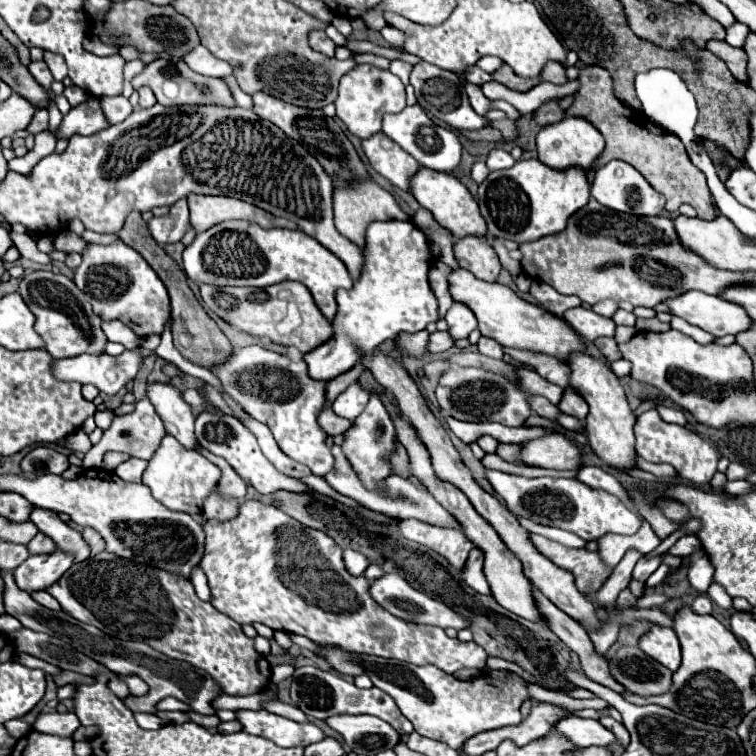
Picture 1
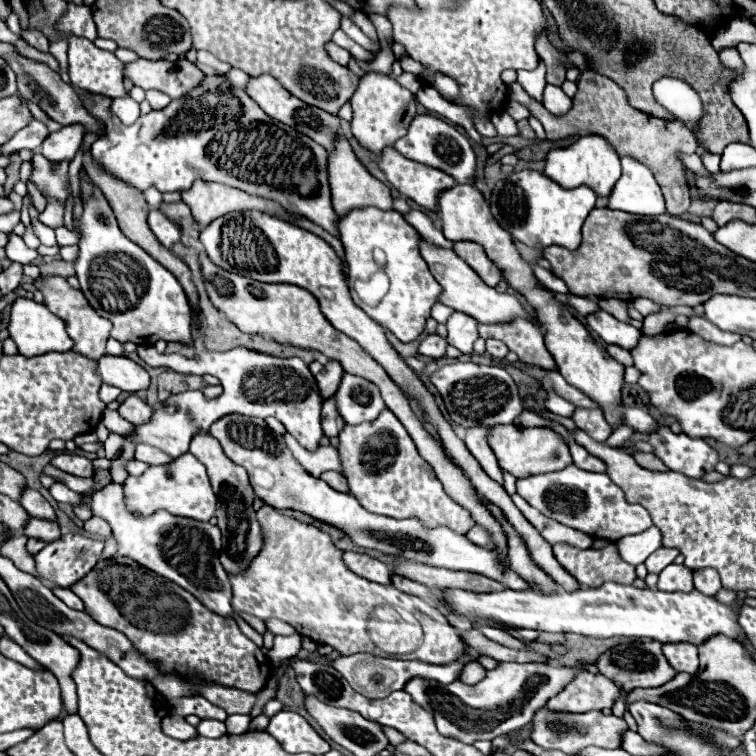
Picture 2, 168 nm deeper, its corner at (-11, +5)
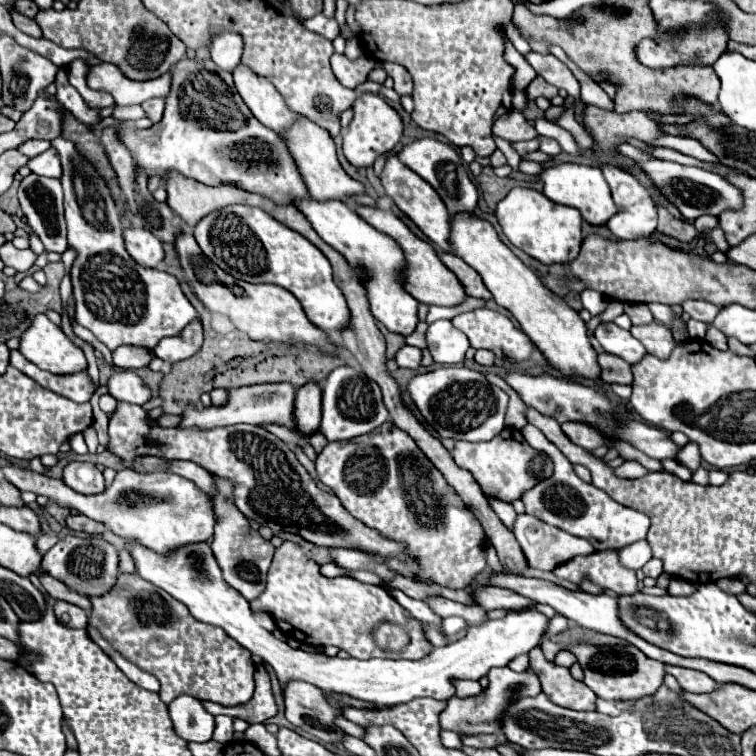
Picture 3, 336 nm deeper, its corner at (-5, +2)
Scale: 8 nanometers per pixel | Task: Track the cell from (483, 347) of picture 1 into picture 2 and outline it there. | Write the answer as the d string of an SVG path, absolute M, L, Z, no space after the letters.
M486 340L486 352L492 358L502 360L508 354L508 346L504 346L504 342L500 342L500 340Z

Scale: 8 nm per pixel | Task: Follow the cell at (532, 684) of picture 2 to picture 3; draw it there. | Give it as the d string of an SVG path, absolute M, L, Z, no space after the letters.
M508 667L490 669L490 685L476 697L470 699L448 699L446 709L440 713L440 727L448 731L456 731L458 735L480 735L480 733L498 733L500 731L500 715L508 705L508 699L514 697L532 697L540 691L540 679L532 671L516 673Z

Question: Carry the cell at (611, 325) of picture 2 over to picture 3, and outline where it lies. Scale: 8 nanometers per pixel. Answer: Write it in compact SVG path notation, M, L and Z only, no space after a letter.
M602 323L594 331L594 337L604 347L606 353L622 357L630 365L638 363L646 355L644 345L638 339L634 339L630 331L624 331L618 325L614 325L614 323Z

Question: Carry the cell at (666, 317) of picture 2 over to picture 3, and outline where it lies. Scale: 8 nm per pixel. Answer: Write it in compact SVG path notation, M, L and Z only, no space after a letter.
M710 325L710 329L708 329L708 333L706 333L706 341L708 341L712 347L720 349L720 351L728 351L728 337L726 337L722 331L718 331L716 327L712 327L712 325Z

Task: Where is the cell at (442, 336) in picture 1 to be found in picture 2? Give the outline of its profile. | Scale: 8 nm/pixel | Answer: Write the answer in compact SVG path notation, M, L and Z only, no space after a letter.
M428 334L422 340L418 352L424 354L424 356L430 356L430 358L442 358L446 354L446 346L448 346L448 340L444 336L440 336L440 334Z

